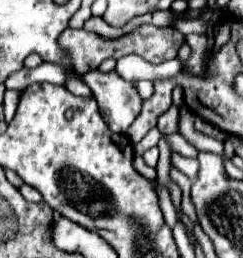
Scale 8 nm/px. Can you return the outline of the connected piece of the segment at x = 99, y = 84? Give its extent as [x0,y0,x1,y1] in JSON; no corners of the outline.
[77,70,143,134]

